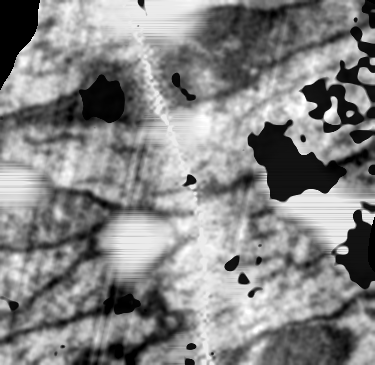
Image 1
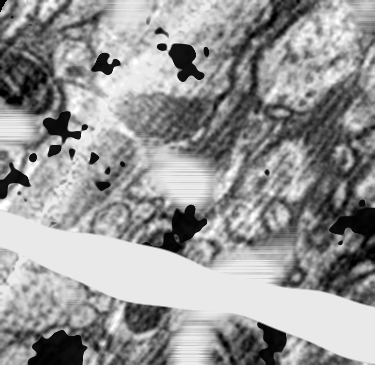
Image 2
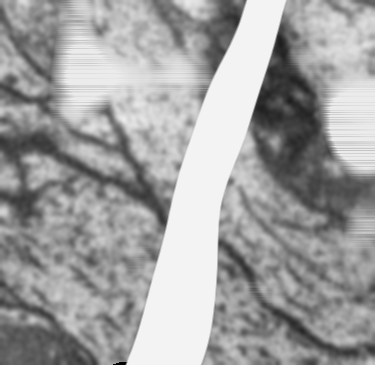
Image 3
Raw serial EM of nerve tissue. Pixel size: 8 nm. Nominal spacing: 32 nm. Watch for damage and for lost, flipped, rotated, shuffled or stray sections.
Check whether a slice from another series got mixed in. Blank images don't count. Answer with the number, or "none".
2

